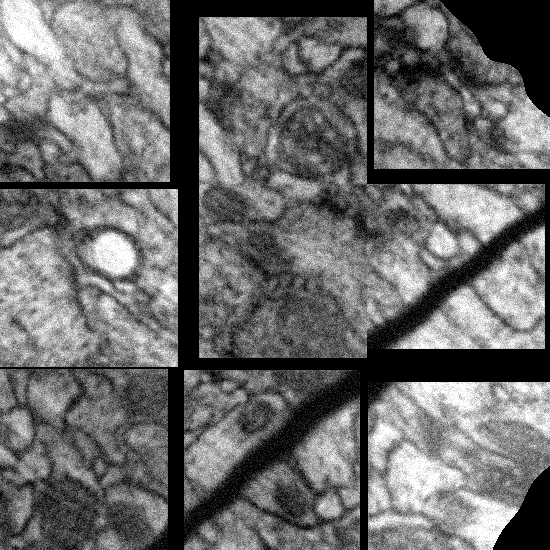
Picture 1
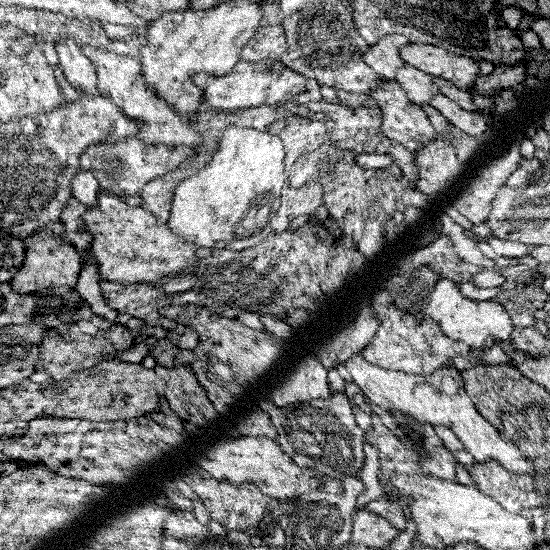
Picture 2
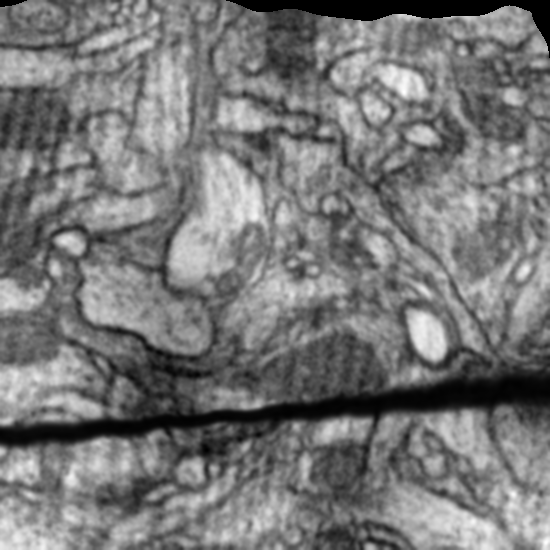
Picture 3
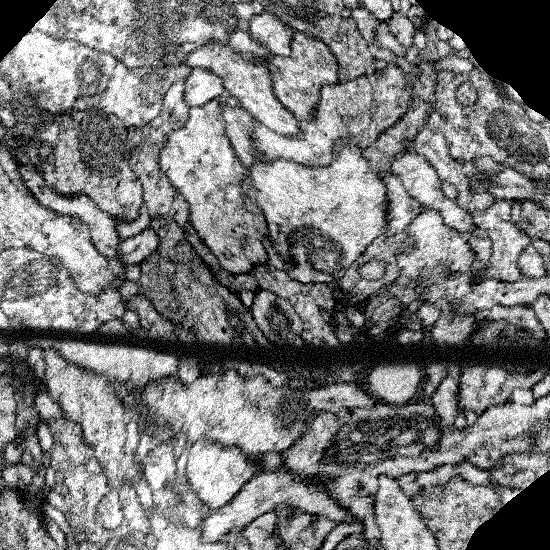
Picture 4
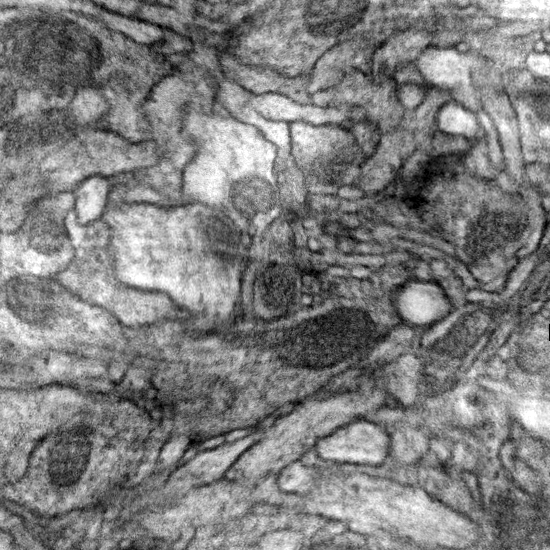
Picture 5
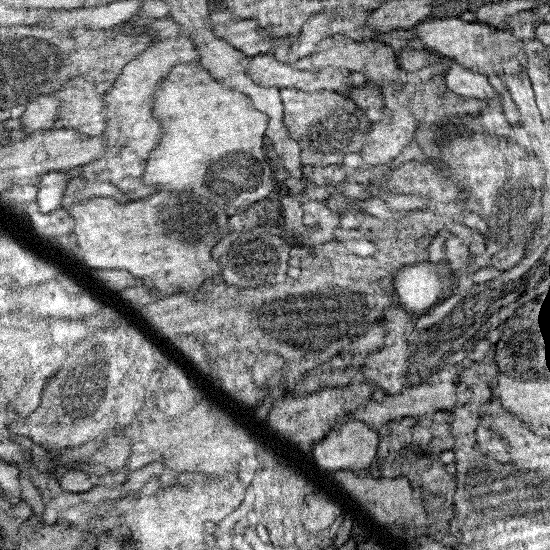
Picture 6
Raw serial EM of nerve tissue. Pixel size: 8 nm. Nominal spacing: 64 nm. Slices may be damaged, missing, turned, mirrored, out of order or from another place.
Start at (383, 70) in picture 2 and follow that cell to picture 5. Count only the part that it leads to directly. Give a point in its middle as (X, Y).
(408, 45)

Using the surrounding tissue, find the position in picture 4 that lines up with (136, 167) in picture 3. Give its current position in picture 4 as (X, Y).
(310, 104)

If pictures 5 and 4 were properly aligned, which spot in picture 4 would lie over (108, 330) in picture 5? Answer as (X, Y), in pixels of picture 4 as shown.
(130, 198)

